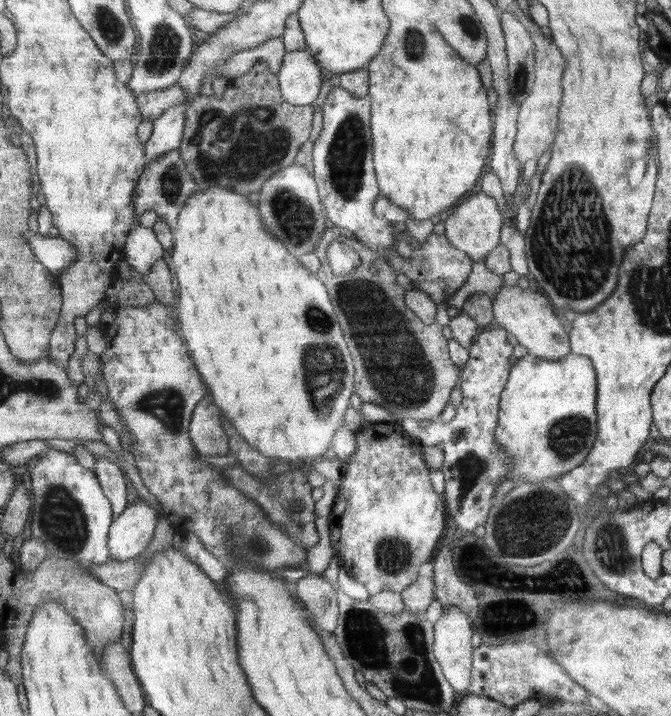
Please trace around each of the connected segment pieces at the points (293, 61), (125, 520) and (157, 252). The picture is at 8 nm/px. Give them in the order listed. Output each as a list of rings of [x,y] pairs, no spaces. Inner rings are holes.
[[[307,50],[288,52],[278,72],[280,88],[287,103],[297,106],[315,104],[321,92],[321,65]]]
[[[135,503],[129,505],[119,516],[114,517],[113,524],[110,528],[110,549],[111,556],[115,560],[131,560],[143,554],[151,542],[153,534],[157,528],[157,512],[148,506],[147,503]]]
[[[138,226],[129,236],[126,256],[139,274],[148,274],[154,270],[154,264],[165,256],[165,248],[153,227]]]

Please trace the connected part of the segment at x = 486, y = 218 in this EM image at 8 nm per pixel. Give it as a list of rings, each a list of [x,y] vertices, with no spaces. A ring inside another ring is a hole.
[[[481,191],[472,194],[452,209],[444,221],[447,240],[461,252],[465,252],[472,261],[483,261],[490,251],[498,246],[499,226],[503,222],[498,206],[493,202],[494,197],[487,196]]]

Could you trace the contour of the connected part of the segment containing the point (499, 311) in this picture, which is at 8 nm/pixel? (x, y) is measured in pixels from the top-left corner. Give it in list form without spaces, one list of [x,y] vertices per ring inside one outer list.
[[[517,286],[501,287],[491,297],[493,318],[503,331],[513,335],[517,343],[527,349],[527,353],[545,360],[561,360],[570,352],[568,333],[556,316],[552,302],[539,290],[520,289]]]

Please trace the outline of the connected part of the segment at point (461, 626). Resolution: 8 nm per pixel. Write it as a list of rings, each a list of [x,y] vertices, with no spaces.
[[[457,608],[443,611],[434,625],[434,653],[457,696],[467,693],[470,686],[471,634],[465,614]]]

